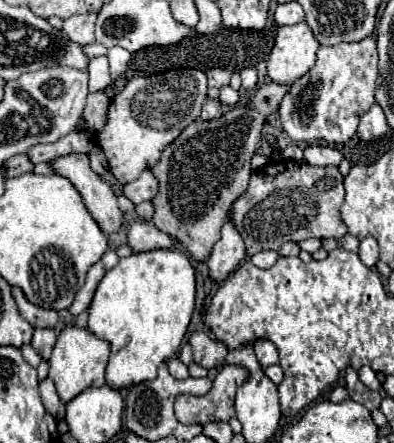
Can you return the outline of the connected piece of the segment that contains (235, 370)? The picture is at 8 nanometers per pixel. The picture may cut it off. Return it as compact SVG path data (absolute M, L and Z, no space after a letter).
M224 365L212 383L212 389L202 395L178 395L174 401L176 419L184 425L228 421L234 415L236 389L248 379L248 371L236 365Z

